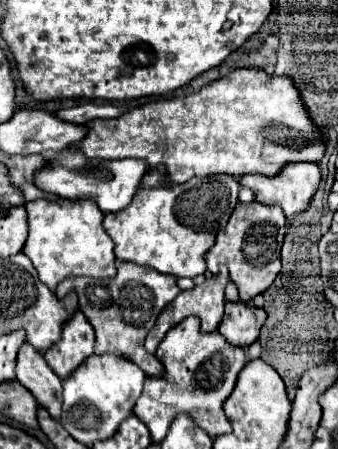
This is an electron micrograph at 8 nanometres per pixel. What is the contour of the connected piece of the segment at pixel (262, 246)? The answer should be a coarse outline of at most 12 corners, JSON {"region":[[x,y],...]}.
{"region":[[238,204],[206,254],[250,302],[280,274],[286,216]]}

